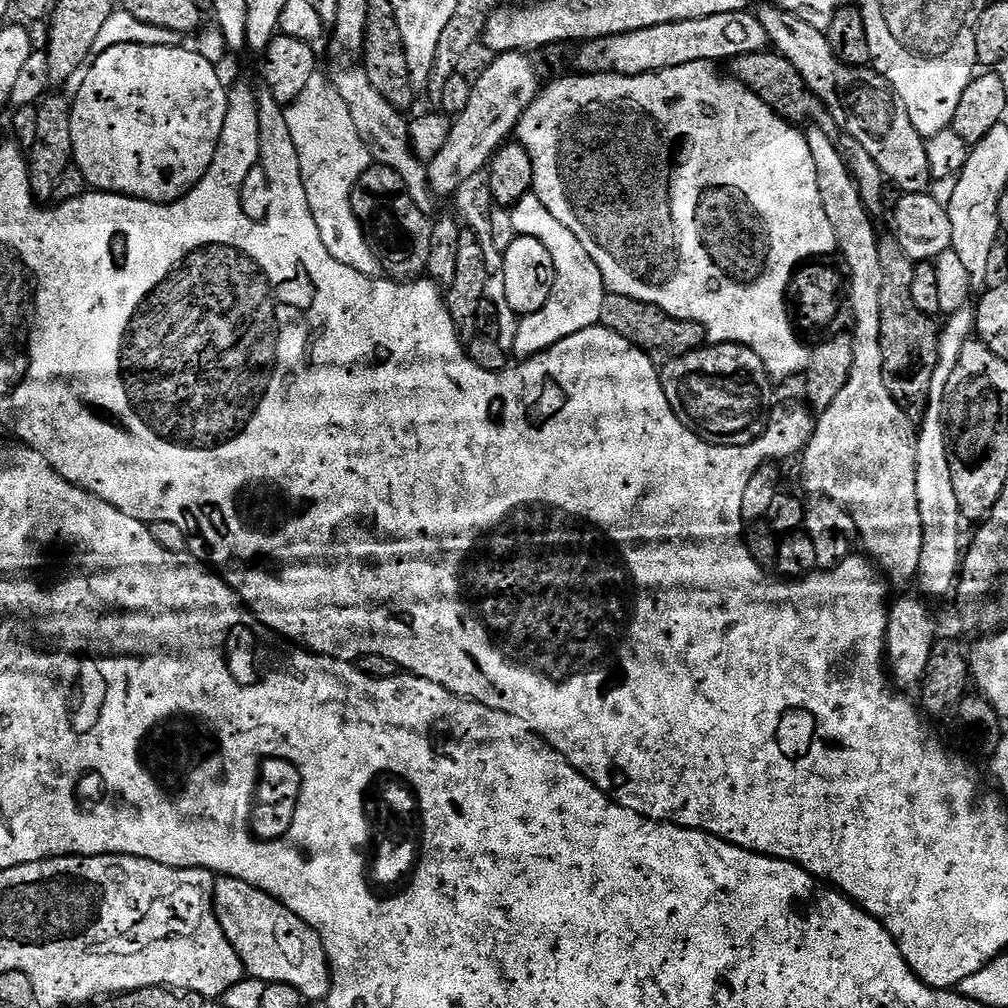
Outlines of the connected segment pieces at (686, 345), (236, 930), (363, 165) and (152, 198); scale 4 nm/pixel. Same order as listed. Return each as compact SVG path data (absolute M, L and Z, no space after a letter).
M622 294L605 295L600 324L609 328L614 334L622 334L626 342L645 352L657 366L669 364L686 354L697 352L706 344L704 327L698 322L679 320L666 314L658 306L638 302L638 298L626 298Z
M220 876L215 881L215 908L218 922L225 931L226 938L244 964L244 971L251 979L263 980L265 985L285 984L294 986L305 1001L327 1001L332 991L332 965L328 963L328 955L322 946L320 936L298 914L294 914L285 904L278 902L270 894L250 886L250 882L242 882L233 876Z
M318 70L314 78L310 78L306 90L302 90L302 94L298 94L298 98L284 108L284 114L295 149L298 150L302 181L320 240L326 242L326 250L330 250L338 262L346 262L346 266L358 270L358 274L379 277L382 272L380 259L368 245L354 204L352 208L356 183L373 159L356 133L354 118L350 118L350 110L338 94L335 83L329 77L327 80L324 72Z
M123 44L99 53L87 65L83 73L84 81L81 82L80 89L77 90L72 100L72 154L75 166L80 168L82 174L85 175L86 182L93 189L132 196L135 200L149 200L151 204L173 204L174 201L187 196L196 187L196 183L204 177L206 170L210 170L214 162L214 154L222 138L222 126L226 122L228 88L220 81L220 76L216 73L219 72L217 65L211 64L197 50L184 47L167 48L166 46Z

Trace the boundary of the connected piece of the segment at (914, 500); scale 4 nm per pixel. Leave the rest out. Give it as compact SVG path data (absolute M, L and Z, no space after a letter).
M812 126L807 129L806 135L808 145L810 146L810 155L814 158L814 170L818 170L818 194L822 194L822 206L826 210L826 218L830 218L830 226L834 226L834 234L836 235L836 247L839 255L842 257L843 263L848 269L848 273L852 275L852 314L854 317L854 370L850 370L850 378L846 382L846 386L842 390L842 394L838 394L838 398L834 398L834 402L824 412L819 413L816 421L816 433L807 437L806 444L808 449L804 452L804 488L808 492L813 492L814 497L823 498L825 501L832 501L840 504L851 514L854 522L857 524L858 536L864 542L863 551L885 573L889 572L898 583L904 584L907 580L915 581L920 571L920 559L922 558L922 542L924 535L922 534L922 514L919 510L918 502L918 486L916 485L916 438L918 435L917 429L912 428L912 424L908 421L908 416L903 412L901 401L895 400L890 394L890 390L886 390L886 382L882 378L882 346L880 345L880 299L882 298L882 262L880 261L880 241L878 239L878 231L872 223L874 217L869 212L867 206L862 202L862 194L858 190L856 180L852 176L852 171L848 169L848 162L844 159L844 153L823 131L820 126Z

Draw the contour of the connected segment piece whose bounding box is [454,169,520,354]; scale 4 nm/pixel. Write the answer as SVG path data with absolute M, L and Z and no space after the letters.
M481 169L478 174L474 174L469 181L465 181L454 197L456 203L455 213L457 217L463 222L463 225L470 229L474 235L477 236L486 262L487 282L485 288L485 299L496 306L498 316L498 330L496 339L502 350L512 353L514 342L516 342L518 328L520 326L520 319L516 311L510 306L510 302L506 297L506 268L503 251L494 246L493 238L493 209L496 207L493 198L493 191L490 190L490 176L487 169Z

